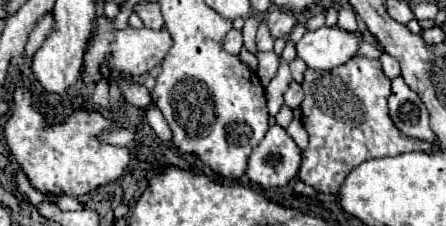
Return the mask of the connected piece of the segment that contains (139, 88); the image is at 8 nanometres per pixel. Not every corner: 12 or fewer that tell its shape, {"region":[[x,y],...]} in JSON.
{"region":[[120,81],[126,101],[142,111],[152,105],[144,85]]}

